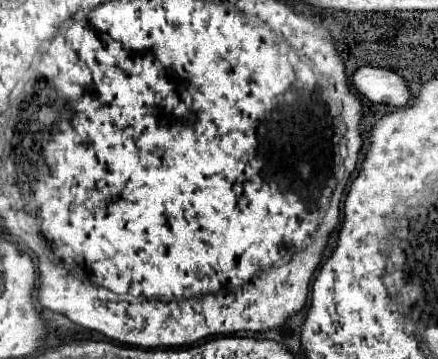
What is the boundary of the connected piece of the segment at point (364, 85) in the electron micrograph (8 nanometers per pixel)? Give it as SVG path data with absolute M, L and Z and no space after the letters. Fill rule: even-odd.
M360 67L354 73L352 81L356 91L374 103L404 107L410 99L410 89L406 79L390 69Z

